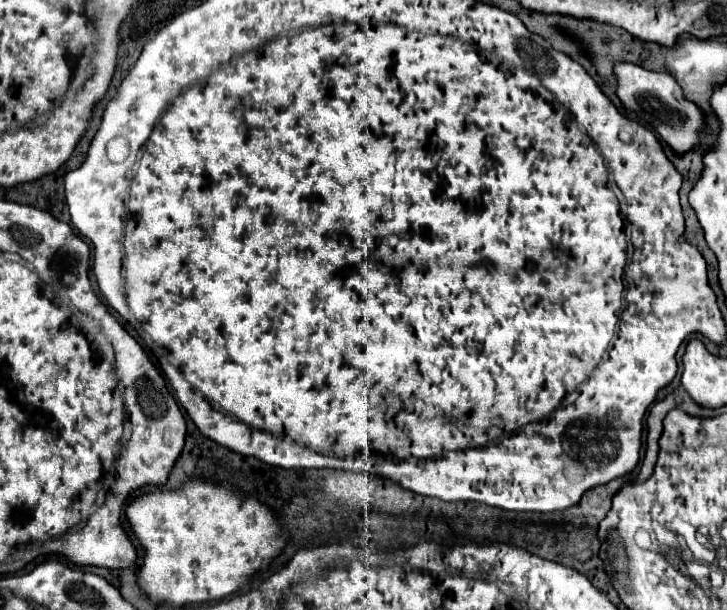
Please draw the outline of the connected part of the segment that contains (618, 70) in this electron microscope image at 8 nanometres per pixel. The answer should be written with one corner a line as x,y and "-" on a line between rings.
627,61
615,63
613,73
617,79
615,93
621,99
625,111
635,113
645,123
649,123
671,149
675,149
677,153
685,153
699,143
701,127
703,127
703,113
695,103
683,99
681,87
669,73
647,71
641,65
627,63

